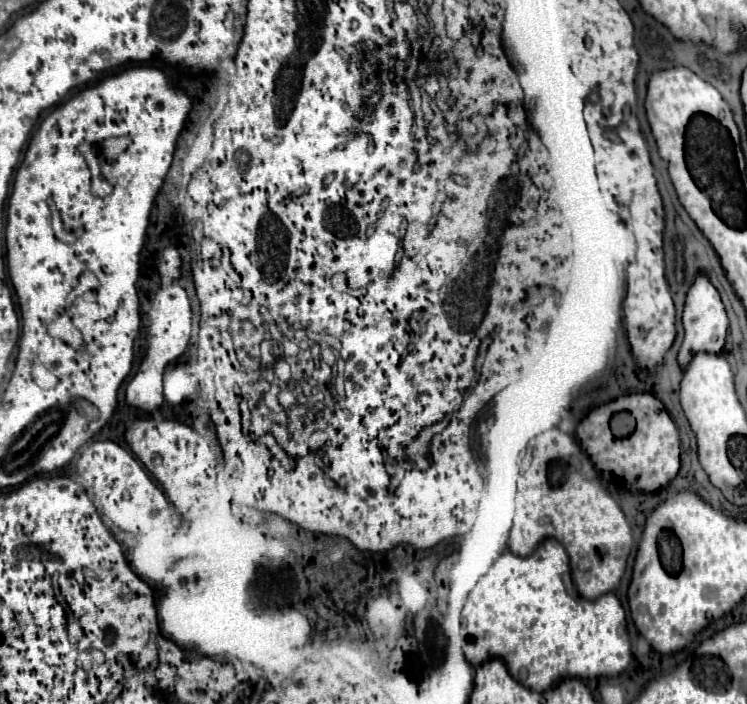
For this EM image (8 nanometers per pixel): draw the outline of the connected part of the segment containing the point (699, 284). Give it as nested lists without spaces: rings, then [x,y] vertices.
[[[698,273],[688,295],[686,295],[686,307],[684,307],[684,315],[682,315],[682,323],[684,323],[684,343],[680,347],[678,353],[678,361],[680,367],[684,367],[696,353],[700,351],[708,351],[708,353],[718,353],[724,347],[724,339],[728,333],[728,317],[726,317],[726,309],[722,305],[720,293],[718,289],[710,283],[706,273]]]

